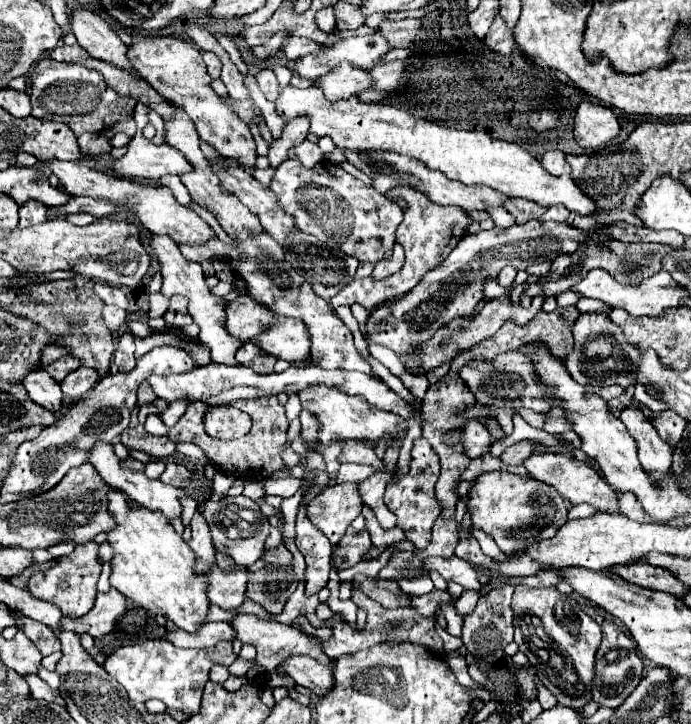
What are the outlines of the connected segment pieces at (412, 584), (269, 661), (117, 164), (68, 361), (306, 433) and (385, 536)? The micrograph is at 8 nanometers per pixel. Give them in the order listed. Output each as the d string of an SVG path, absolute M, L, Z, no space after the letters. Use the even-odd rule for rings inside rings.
M429 576L413 580L402 579L398 581L398 584L403 592L414 595L427 594L434 589L434 584Z
M236 614L236 616L230 620L230 626L234 626L234 634L238 634L238 640L240 640L242 644L252 644L252 646L258 650L258 666L262 666L268 675L271 674L271 681L266 681L266 684L271 688L285 686L292 699L300 702L303 706L309 706L310 697L298 693L295 690L294 681L292 679L279 676L276 672L276 666L278 666L278 662L286 660L288 656L296 656L296 654L308 654L308 656L316 658L320 664L330 664L332 660L322 652L322 646L316 642L316 638L310 638L308 634L300 632L298 628L286 626L286 624L280 624L280 622L272 622L272 620L262 620L262 618L252 616L252 614Z
M136 132L128 144L128 152L122 158L110 162L108 170L116 176L130 180L158 180L168 174L190 172L190 164L172 146L156 146L150 140L146 140L142 132Z
M64 356L64 358L56 360L56 362L52 362L50 366L46 366L46 372L48 372L56 382L62 382L64 376L70 374L72 370L76 370L76 368L80 368L78 358L74 358L74 356Z
M302 410L302 412L300 412L300 422L302 422L300 438L302 438L302 440L306 442L306 446L308 446L308 440L318 438L318 434L320 434L320 426L318 426L316 416L314 416L314 414L310 414L310 412L306 412L306 410Z
M364 506L364 510L362 510L362 516L366 518L366 530L368 530L368 534L370 534L370 538L372 538L372 544L376 546L376 548L386 548L388 544L392 544L392 542L398 542L398 540L404 540L406 536L404 536L404 532L400 530L400 528L382 528L378 522L376 522L376 518L374 518L374 514L372 514L372 510L368 508L368 506Z

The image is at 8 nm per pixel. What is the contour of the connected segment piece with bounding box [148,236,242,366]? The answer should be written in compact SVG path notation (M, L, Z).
M150 236L148 240L150 244L150 252L154 256L154 260L158 260L160 264L160 274L164 278L162 284L162 294L164 296L174 296L174 294L182 294L190 300L188 312L194 318L194 322L200 326L200 340L210 348L212 360L218 364L226 364L226 366L240 366L234 362L234 354L240 348L240 340L230 336L224 328L224 316L226 316L226 308L222 304L218 304L218 296L212 296L206 282L204 282L204 272L202 266L198 262L190 262L186 260L180 250L178 244L174 244L174 240L170 240L168 236Z

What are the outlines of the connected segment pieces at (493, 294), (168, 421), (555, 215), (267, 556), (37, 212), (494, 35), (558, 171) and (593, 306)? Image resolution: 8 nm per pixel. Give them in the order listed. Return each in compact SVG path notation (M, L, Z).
M490 278L488 282L484 282L484 290L482 290L482 294L484 294L486 298L498 298L498 296L506 296L506 294L510 294L510 290L498 286L496 278Z
M176 400L176 402L170 402L168 408L166 408L164 412L158 414L158 418L170 428L170 426L174 426L174 424L178 422L178 418L182 418L182 414L186 412L186 406L188 406L188 404L190 404L188 400Z
M552 206L544 212L544 216L540 216L540 222L546 222L546 220L556 220L556 222L564 222L568 218L568 210L564 206Z
M278 544L274 550L266 548L262 552L262 560L266 560L272 566L288 566L288 564L292 564L292 554L286 550L284 544Z
M22 202L18 216L20 224L40 224L48 220L48 208L42 202Z
M500 16L494 18L494 22L492 22L492 26L490 26L490 32L488 32L484 44L486 44L490 50L494 50L494 52L498 52L498 54L502 54L502 56L512 54L514 48L516 48L516 42L514 42L514 38L512 38L512 32L506 28L506 24L504 24L504 20L502 20Z
M552 150L552 152L546 152L542 156L542 166L552 174L552 176L562 176L562 174L570 174L572 168L568 166L566 162L566 156L558 150Z
M582 298L582 302L576 302L576 308L580 312L600 312L600 310L606 310L608 312L608 306L604 306L602 302L590 300L590 298Z

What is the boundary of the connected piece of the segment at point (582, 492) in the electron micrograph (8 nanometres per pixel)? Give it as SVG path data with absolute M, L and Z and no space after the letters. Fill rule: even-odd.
M534 452L532 456L528 456L524 462L524 468L528 472L528 476L538 478L540 482L546 482L550 486L554 486L566 500L570 500L572 504L590 504L602 512L608 514L618 514L618 494L610 488L610 484L604 482L604 478L600 478L590 466L586 466L584 462L576 460L576 458L568 458L564 454L542 454L542 452Z

